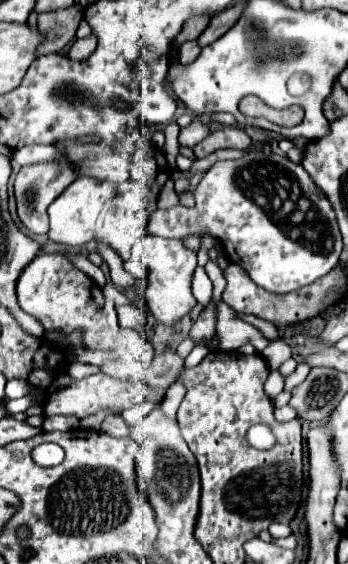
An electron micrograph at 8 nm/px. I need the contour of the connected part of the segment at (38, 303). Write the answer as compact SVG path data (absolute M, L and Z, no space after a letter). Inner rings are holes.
M39 254L19 276L17 282L17 298L19 306L35 316L47 332L59 332L59 340L63 348L69 346L69 334L79 330L83 332L83 346L89 350L113 350L115 348L115 334L109 332L109 326L101 322L103 312L103 296L99 286L81 270L77 270L65 256L51 256Z

